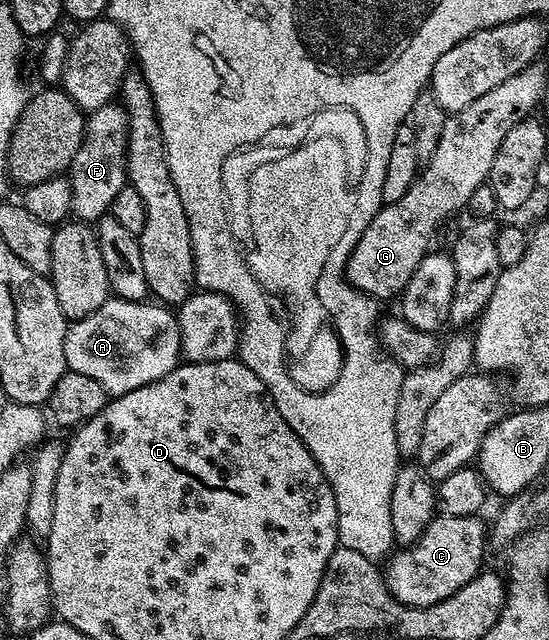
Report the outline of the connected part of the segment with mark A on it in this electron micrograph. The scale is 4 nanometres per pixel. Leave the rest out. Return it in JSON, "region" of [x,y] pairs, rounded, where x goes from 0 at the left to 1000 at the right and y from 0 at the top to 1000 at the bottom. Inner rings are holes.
{"region":[[[200,464],[169,491],[131,503],[117,547],[128,581],[179,595],[199,620],[219,620],[290,595],[324,572],[332,556],[324,494],[293,473]]]}

